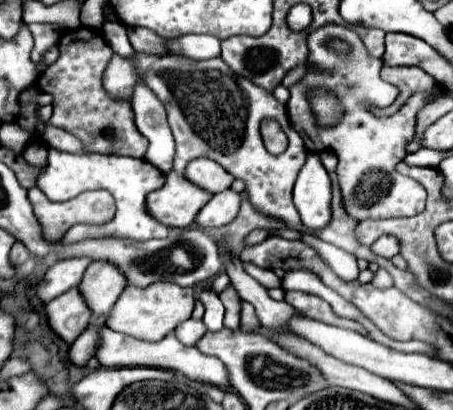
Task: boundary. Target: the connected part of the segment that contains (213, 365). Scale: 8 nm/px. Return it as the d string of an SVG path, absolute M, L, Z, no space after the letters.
M105 327L99 331L99 337L101 337L101 347L97 349L97 359L103 367L161 367L161 369L177 371L177 373L181 373L189 379L201 381L201 383L211 383L211 385L217 385L223 389L229 387L225 365L215 357L203 355L197 347L185 347L177 339L175 333L169 333L159 343L149 343L149 341L131 339L129 335L119 335L117 331L111 331L109 327Z

